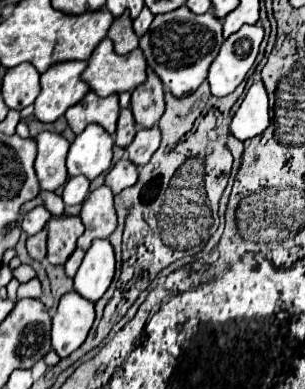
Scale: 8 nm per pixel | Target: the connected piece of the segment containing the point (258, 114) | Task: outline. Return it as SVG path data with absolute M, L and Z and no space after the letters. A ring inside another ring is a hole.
M255 81L251 85L251 89L247 91L241 107L233 115L231 133L239 141L245 141L245 139L251 139L251 137L257 137L259 133L263 133L269 123L271 123L269 97L267 97L265 85L263 85L263 81Z

